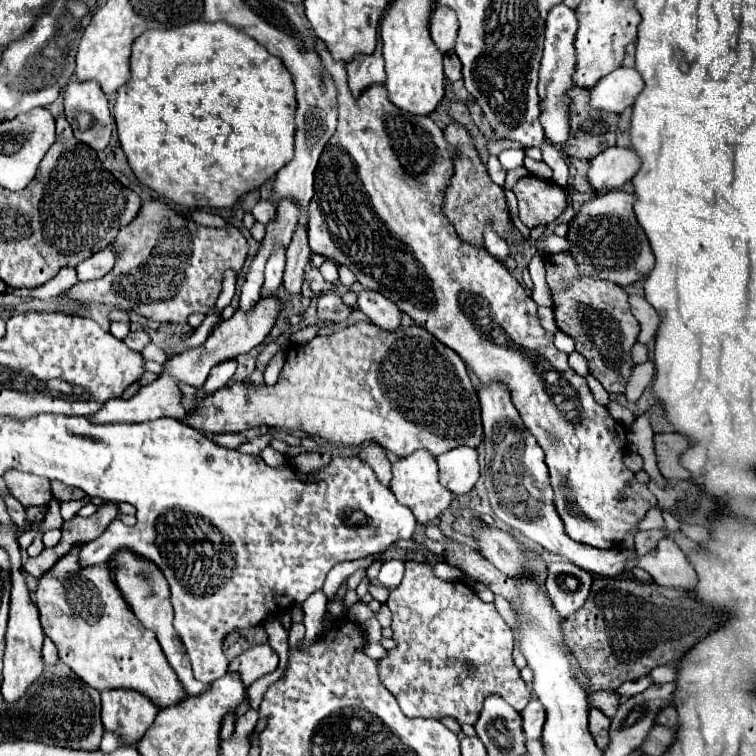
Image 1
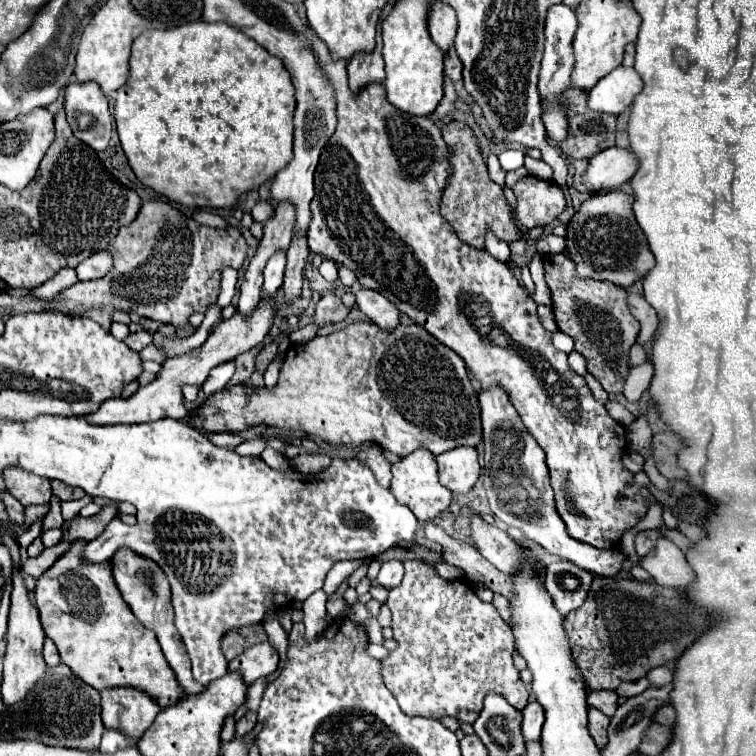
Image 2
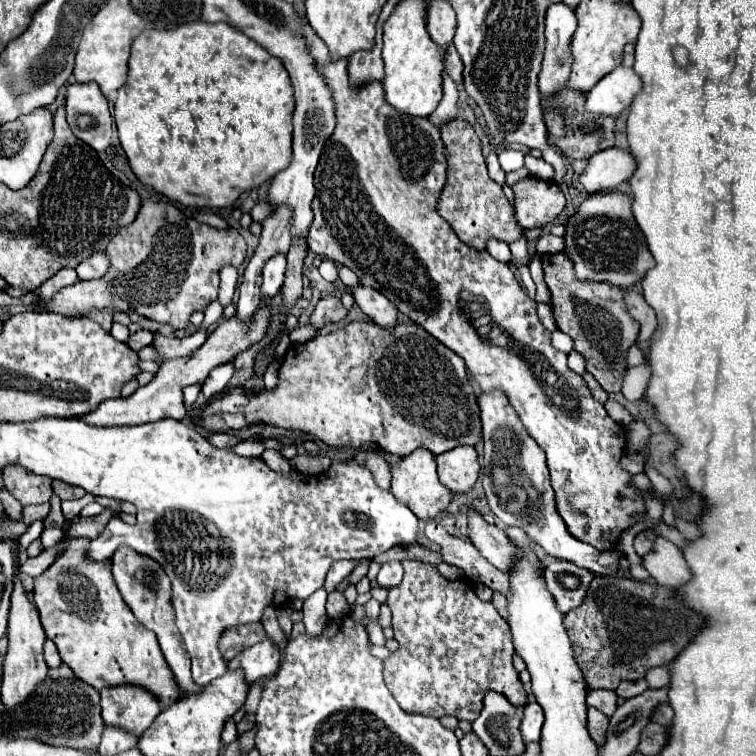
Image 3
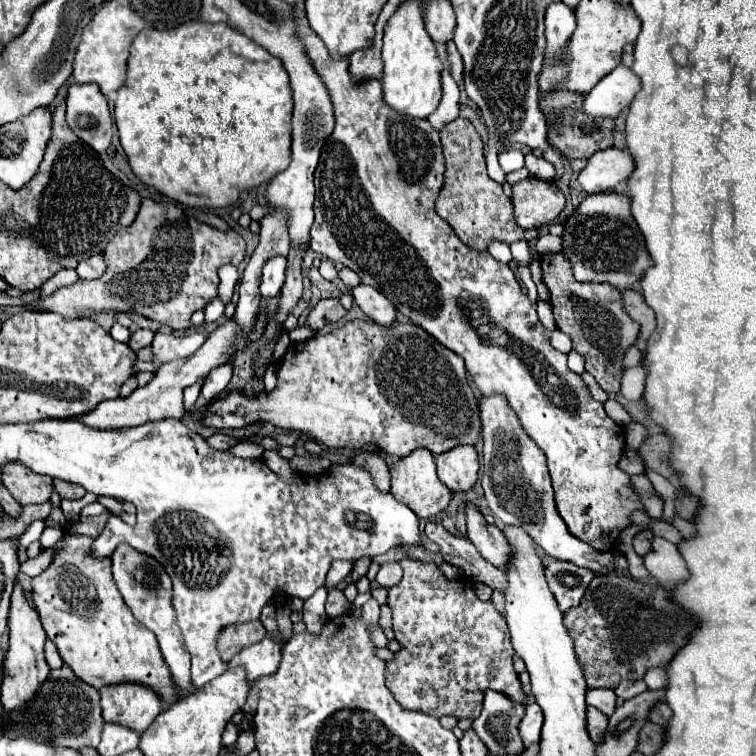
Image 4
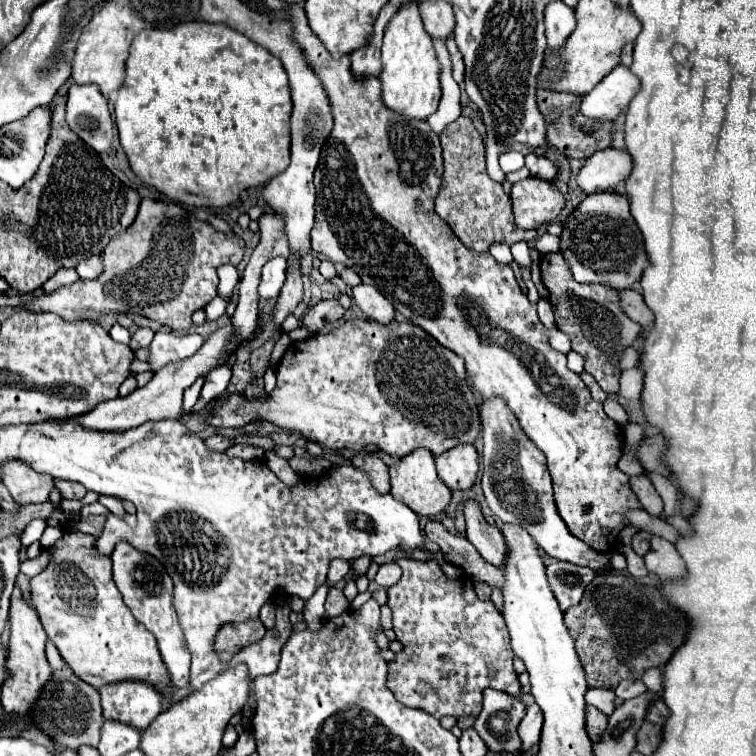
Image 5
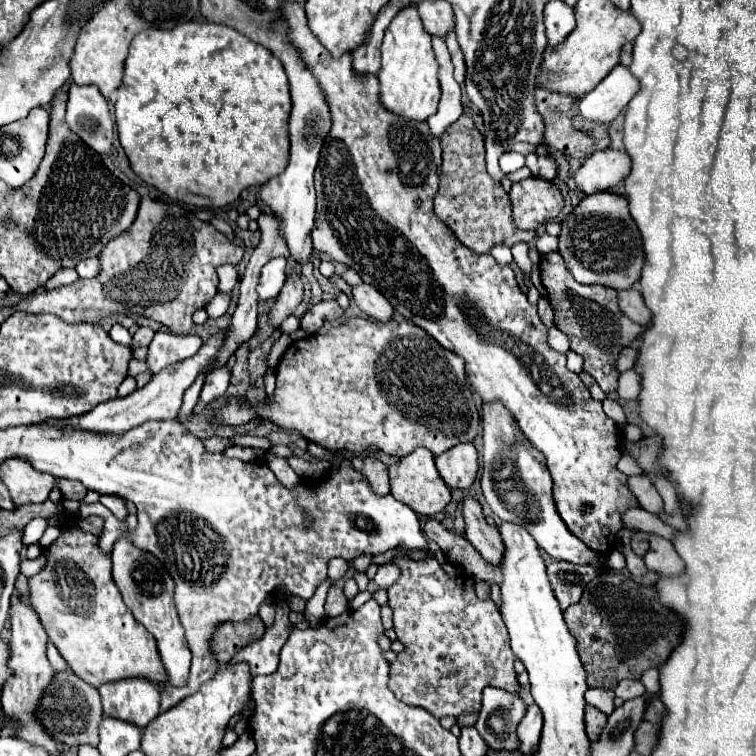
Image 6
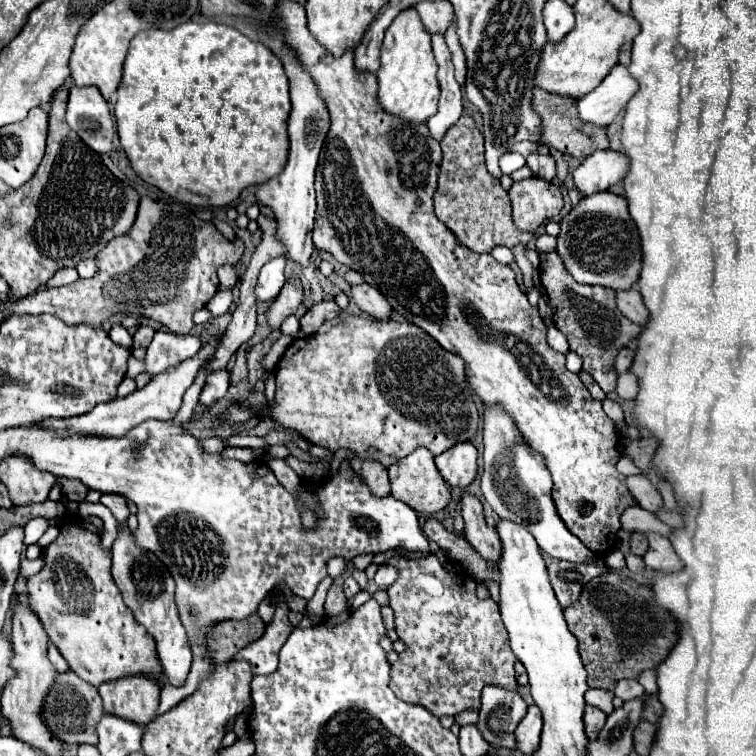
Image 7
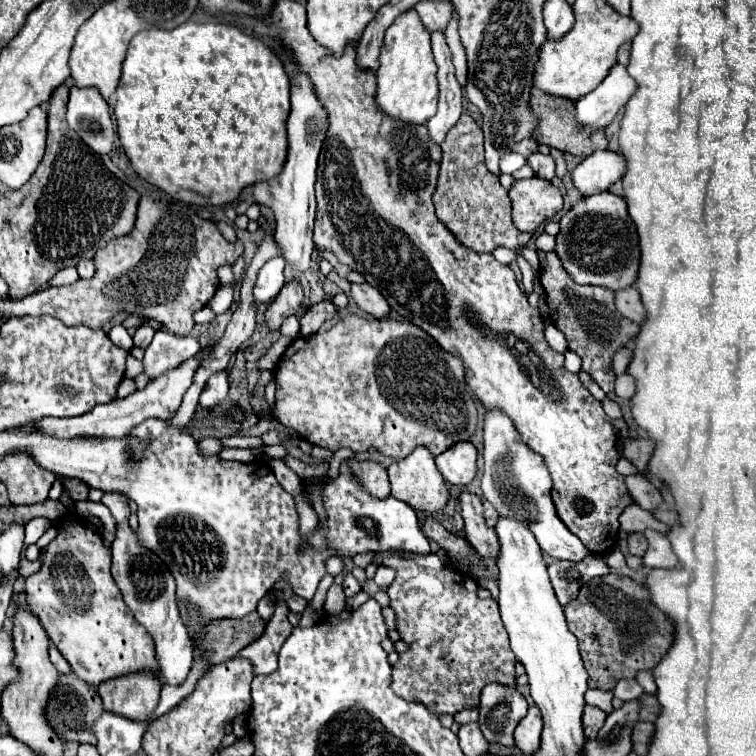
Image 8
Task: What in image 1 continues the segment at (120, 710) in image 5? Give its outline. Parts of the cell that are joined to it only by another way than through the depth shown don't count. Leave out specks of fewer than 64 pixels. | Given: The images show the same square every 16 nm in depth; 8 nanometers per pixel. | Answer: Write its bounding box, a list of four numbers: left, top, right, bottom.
[100,688,160,742]

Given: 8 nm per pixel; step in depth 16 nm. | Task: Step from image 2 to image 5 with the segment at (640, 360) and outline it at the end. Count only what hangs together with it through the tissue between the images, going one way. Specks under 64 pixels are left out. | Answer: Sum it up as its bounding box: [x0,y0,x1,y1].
[620,346,640,370]

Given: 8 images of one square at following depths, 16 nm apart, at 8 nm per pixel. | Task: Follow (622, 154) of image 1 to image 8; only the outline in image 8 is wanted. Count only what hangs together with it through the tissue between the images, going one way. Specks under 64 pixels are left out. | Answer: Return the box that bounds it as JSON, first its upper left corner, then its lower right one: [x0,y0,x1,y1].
[572,150,624,196]

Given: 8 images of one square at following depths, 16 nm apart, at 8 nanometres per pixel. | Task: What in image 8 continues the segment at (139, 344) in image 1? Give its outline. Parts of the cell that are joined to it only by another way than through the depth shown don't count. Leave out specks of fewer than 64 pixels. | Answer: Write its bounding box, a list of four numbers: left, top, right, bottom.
[134,326,154,348]

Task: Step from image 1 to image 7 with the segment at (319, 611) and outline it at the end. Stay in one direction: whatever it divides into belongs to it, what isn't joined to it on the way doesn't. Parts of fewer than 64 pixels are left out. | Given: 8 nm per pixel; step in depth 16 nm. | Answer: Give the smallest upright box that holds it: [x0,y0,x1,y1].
[308,576,334,622]

